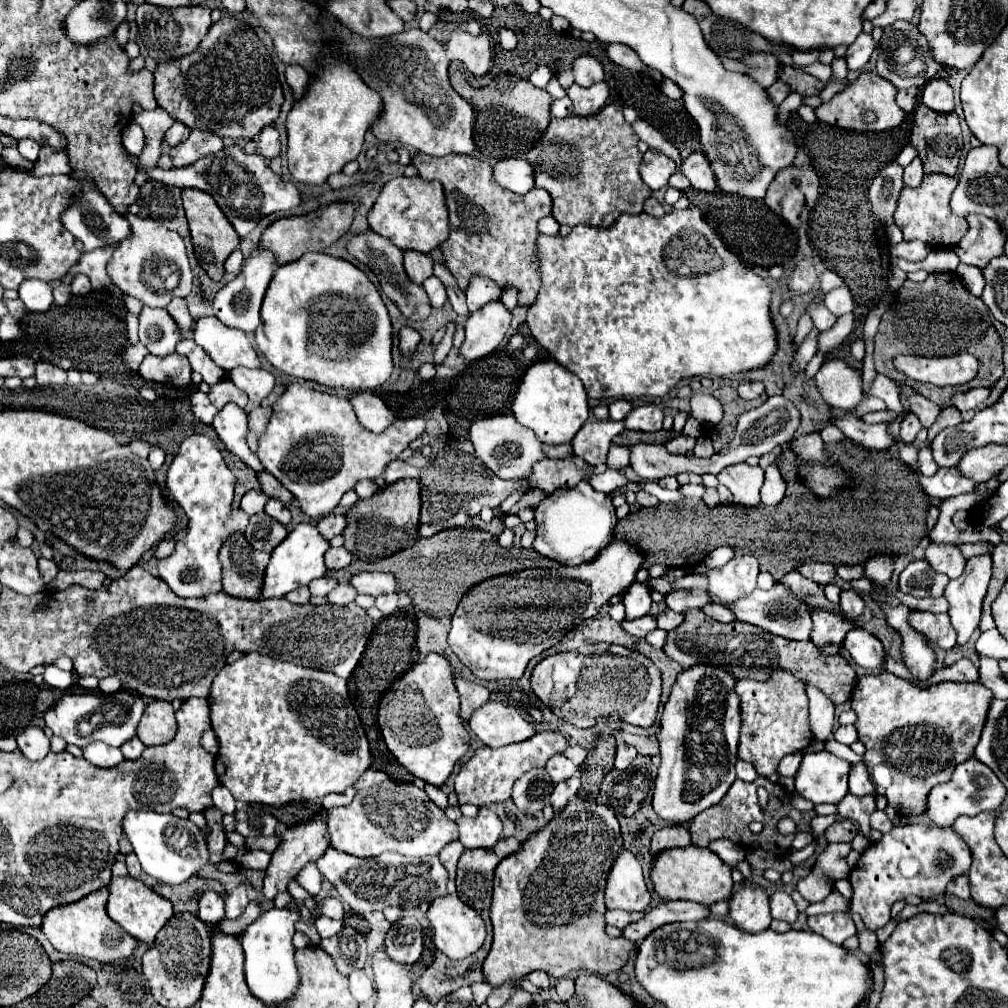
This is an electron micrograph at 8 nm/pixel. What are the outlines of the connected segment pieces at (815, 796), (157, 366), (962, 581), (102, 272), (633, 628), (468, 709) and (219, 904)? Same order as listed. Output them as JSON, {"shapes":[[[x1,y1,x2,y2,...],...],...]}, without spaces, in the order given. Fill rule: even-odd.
{"shapes":[[[821,750,803,754,794,776,794,793,813,804,837,804,847,796,851,764]],[[147,354,139,366,139,374,145,380,173,384,173,386,189,386,191,384,191,366,183,354,167,354,155,356]],[[991,552,967,560,965,574,959,576,959,580,951,580,945,588,945,598,949,600,949,618,957,632,959,646,963,646,979,626,981,602,987,592,989,578]],[[117,242,107,244,103,248,97,248,93,252,83,252,81,260,77,262,77,266,73,266,73,270,63,278,63,282,69,284,73,274,85,272,89,276,89,280,91,280,95,290,103,290,103,288,111,286,111,278,107,276,107,262,109,262,109,258,111,258,115,248,117,248]],[[647,614,647,616,637,618,637,620,623,620,623,622,621,622,621,628,623,628,625,632,633,634,633,636,643,638,647,632,651,632,653,628,657,628,657,620,655,620,651,614]],[[455,678,455,686,461,696,461,718,469,720,473,712,479,710,489,700,489,690,481,684,475,684,463,678]],[[203,892,199,896,199,912,197,916,207,924,217,924,225,918,225,912,223,912,223,898,217,894,217,892]]]}

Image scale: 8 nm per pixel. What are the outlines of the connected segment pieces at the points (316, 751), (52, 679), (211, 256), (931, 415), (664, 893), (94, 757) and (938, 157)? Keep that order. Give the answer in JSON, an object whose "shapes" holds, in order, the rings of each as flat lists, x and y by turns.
{"shapes":[[[249,652,249,654,243,654,237,662,223,666,221,672,213,678,213,686,211,686,211,694,209,694,209,708,211,708,211,726,219,738,219,754,215,758,215,772,219,776,219,782,231,790,235,800,257,802,257,804,267,804,267,806,281,806,285,802,297,802,297,800,321,802,323,796,327,796,331,792,343,792,347,786,355,784,355,780,371,766,369,742,367,742,365,730,361,726,361,720,349,700,347,682,331,672,297,666,293,662,275,660,275,658,271,658,267,654,259,654,259,652]],[[55,664,47,666,45,668,45,682,51,686,51,688,59,688,59,690,65,690,71,686,71,672,65,672,65,670,59,670]],[[185,188,183,190,183,208,189,220,189,230,191,230,191,238,193,238,193,246,195,246,195,256,201,264,201,268,215,280,219,282,223,276,223,262,225,258,239,248,239,236,235,232,235,228,231,228,231,222,227,220,227,216,221,212,221,208,215,204,215,200,201,190,193,190,193,188]],[[899,388,899,392,905,394,905,396,909,396,909,400,911,400,911,412,917,414,917,418,921,420,921,424,923,424,925,428,931,428,931,426,935,424,935,420,939,418,941,408,939,408,935,402,931,402,931,400,919,396,919,394,915,394,915,392,909,390,909,388]],[[671,848,667,852,661,852,651,868,651,882,659,898,663,900,689,900,697,904,711,906,715,902,727,900,733,894,733,880,731,880,731,868,715,856,709,848]],[[91,742,87,748,83,748,83,756,101,768,109,768,109,766,117,766,123,760,123,754,119,748,107,746,103,742]],[[919,104,917,110,915,110,915,124,913,124,913,132,911,132,911,144,919,150,919,158,923,162,925,174,939,172,939,174,953,176,957,172,957,164,959,164,959,158,961,158,961,146,963,146,959,116,955,112,949,112,949,114,931,112,927,106]]]}

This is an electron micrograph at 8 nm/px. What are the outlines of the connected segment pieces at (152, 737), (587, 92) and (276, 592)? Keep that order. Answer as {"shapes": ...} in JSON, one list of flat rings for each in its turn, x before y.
{"shapes":[[[155,700,151,702,145,712,143,718,137,726,137,738,145,744,145,746,157,746,157,744,165,744,169,742,177,732,177,720,175,720,175,712,173,706,165,700]],[[597,82,593,86,589,86,589,88,573,84,567,90,567,96,573,100,574,115,585,118,585,116,597,114,607,104,607,100,609,100,609,86,607,86,607,82]],[[299,524,287,538,271,552,271,560,265,568,261,598,283,598,285,594,297,590,299,586,307,586,313,578,321,578,325,574,323,554,327,552,329,542,319,534,313,524]]]}

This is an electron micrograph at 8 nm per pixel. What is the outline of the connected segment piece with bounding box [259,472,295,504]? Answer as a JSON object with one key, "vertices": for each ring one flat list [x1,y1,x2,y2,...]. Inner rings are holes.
{"vertices":[[259,474,259,482,261,482,261,488,263,492,269,496,269,498,277,498,281,502,291,502,295,496,291,496,291,492,287,492,287,488,283,488,283,484,279,484,279,480,275,480,275,476,271,474]]}

